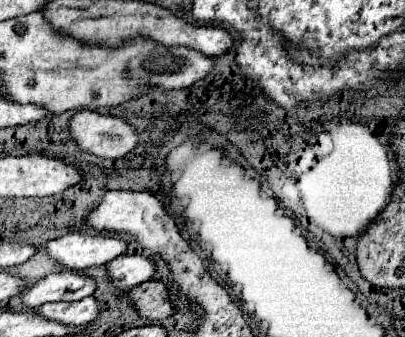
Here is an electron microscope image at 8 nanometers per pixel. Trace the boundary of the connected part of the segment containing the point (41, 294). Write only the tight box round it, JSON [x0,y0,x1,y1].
[22,271,96,309]

